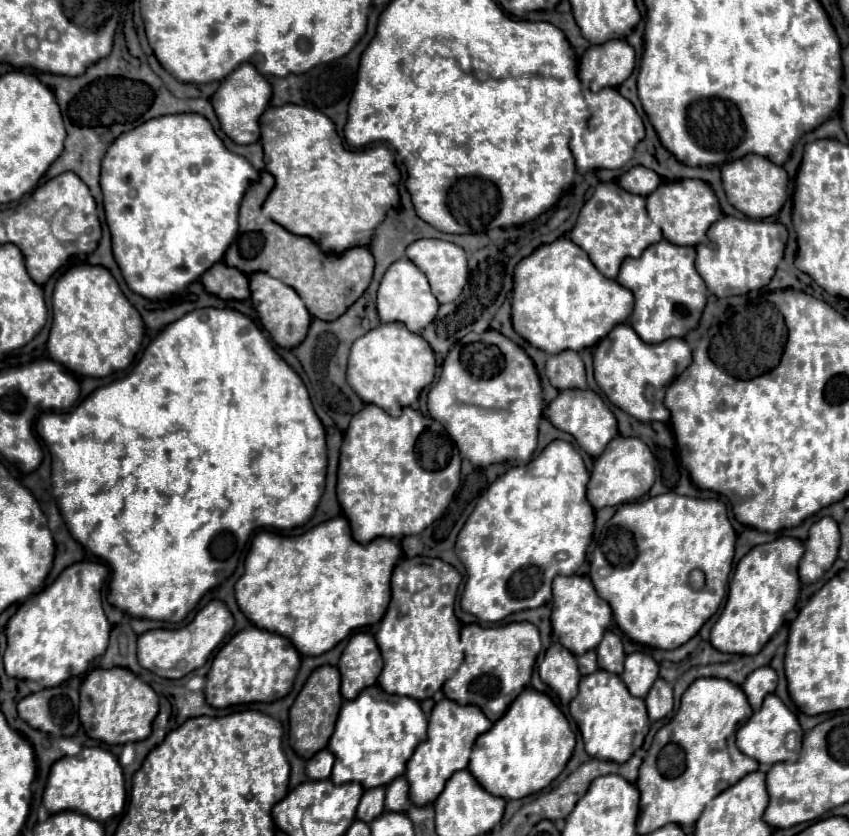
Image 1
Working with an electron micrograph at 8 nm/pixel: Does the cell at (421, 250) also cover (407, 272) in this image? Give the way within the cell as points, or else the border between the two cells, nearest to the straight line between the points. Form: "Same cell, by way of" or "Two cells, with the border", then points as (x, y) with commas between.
Two cells, with the border (406, 258), (409, 258), (425, 274), (431, 286), (431, 291), (440, 304)

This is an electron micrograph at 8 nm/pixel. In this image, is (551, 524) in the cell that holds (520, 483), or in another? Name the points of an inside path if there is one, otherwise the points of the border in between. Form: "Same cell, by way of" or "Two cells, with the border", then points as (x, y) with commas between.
Same cell, by way of (549, 484), (555, 517)

